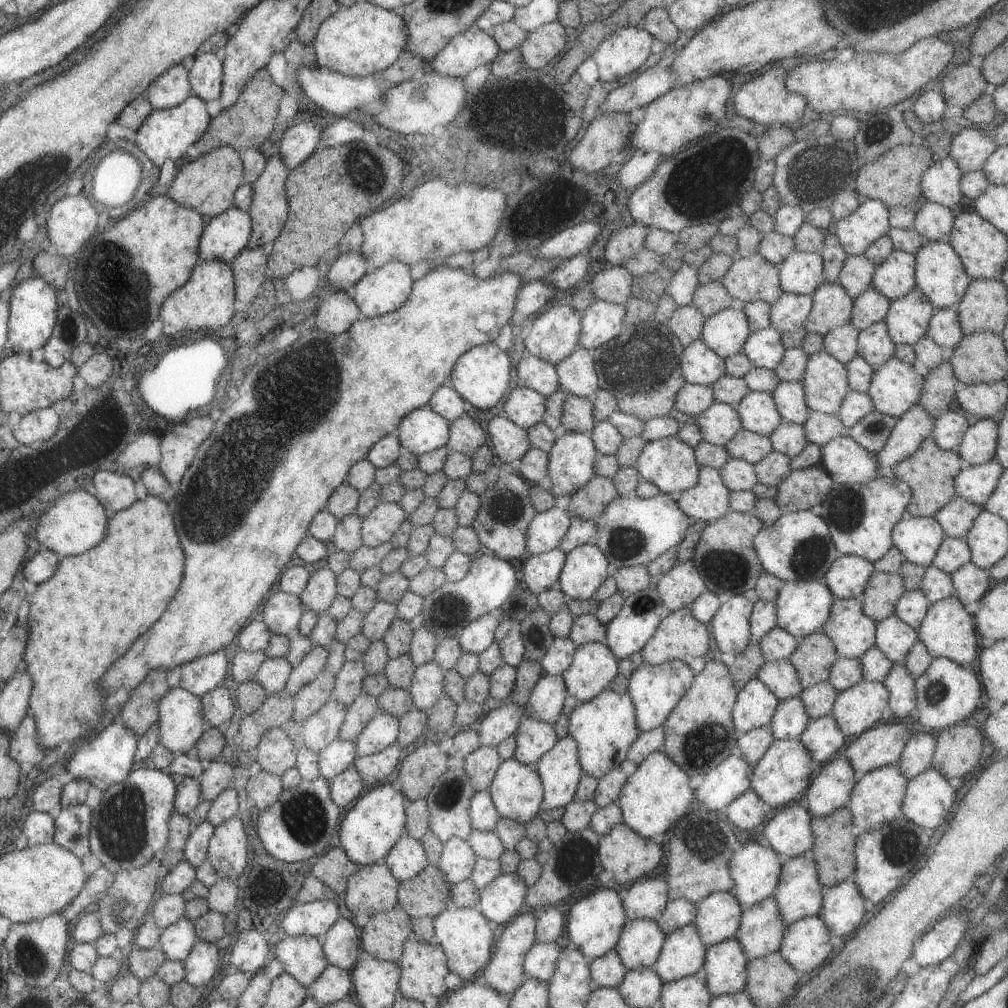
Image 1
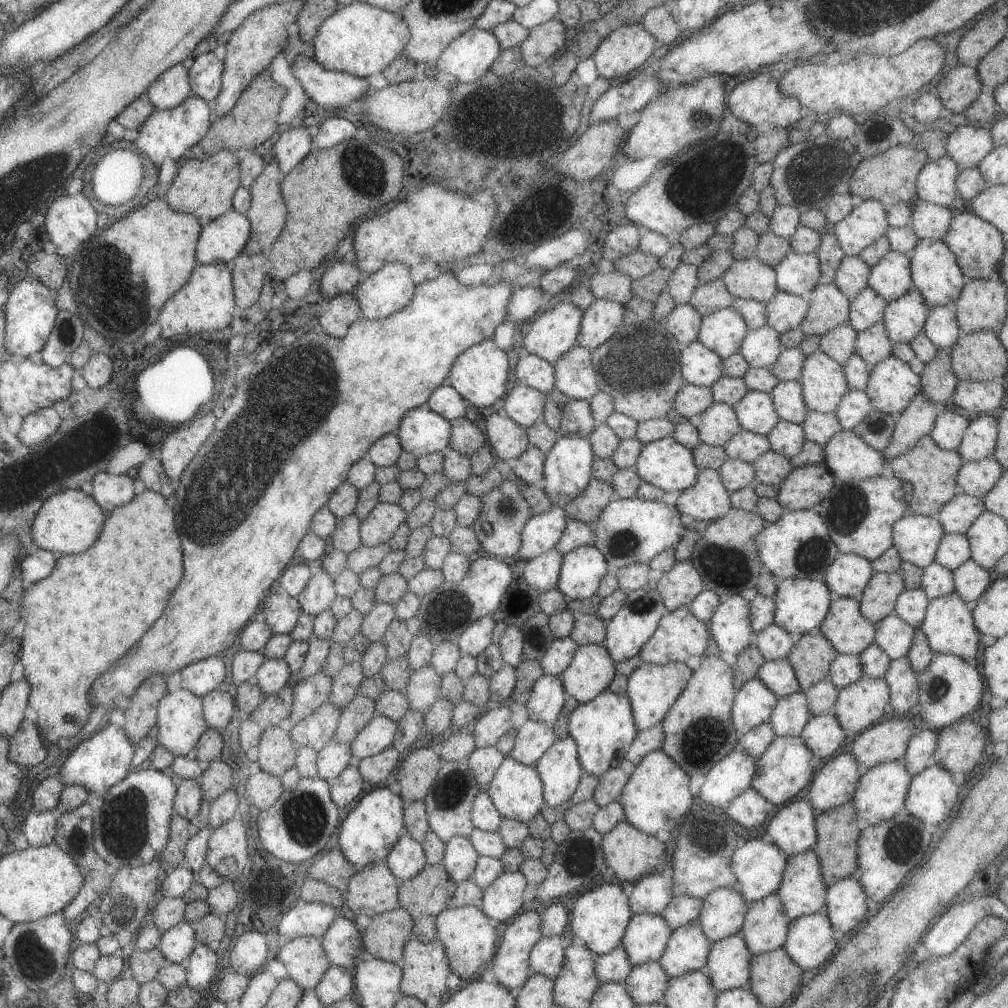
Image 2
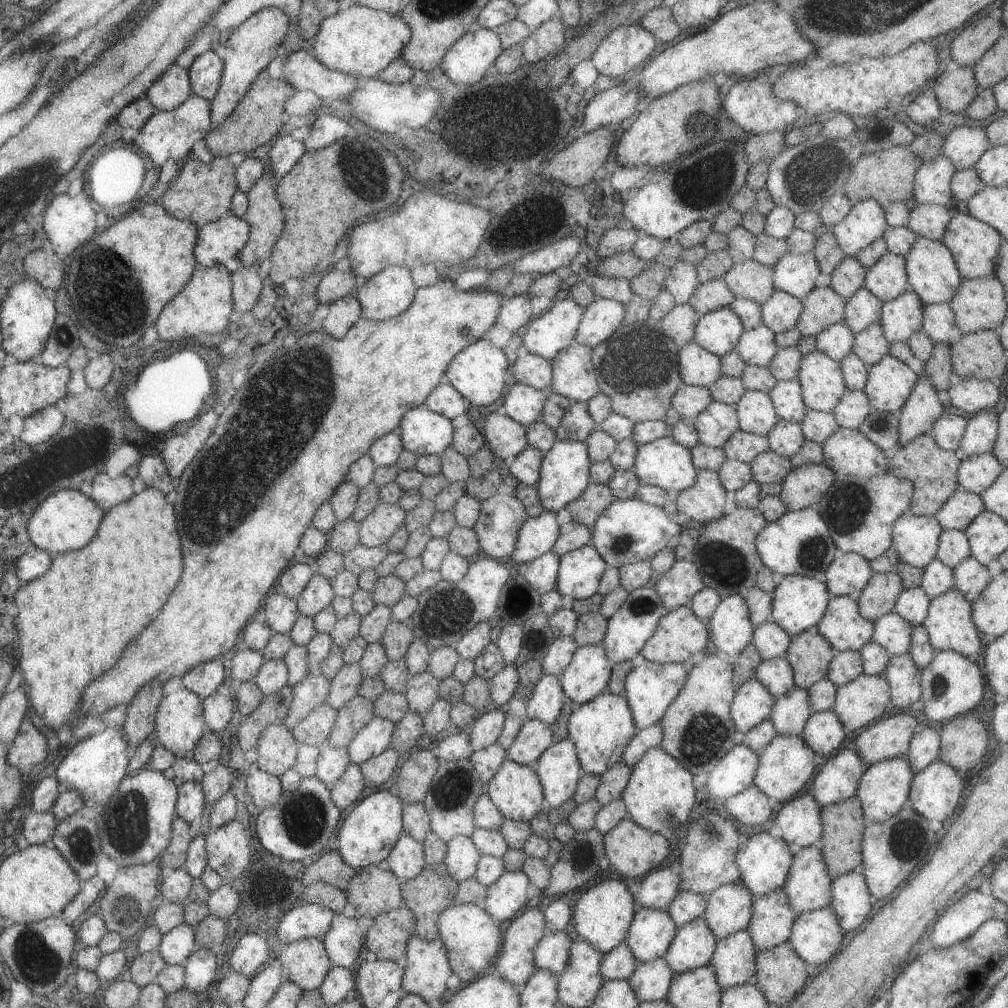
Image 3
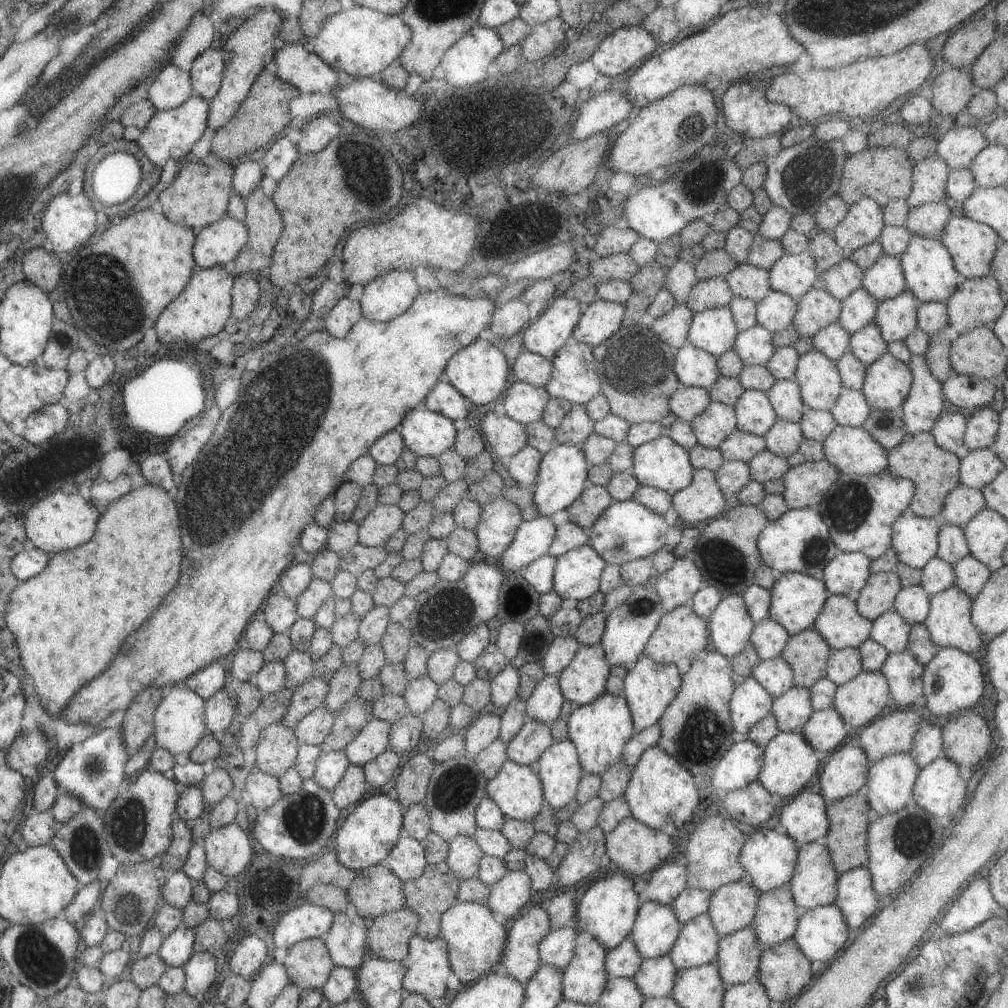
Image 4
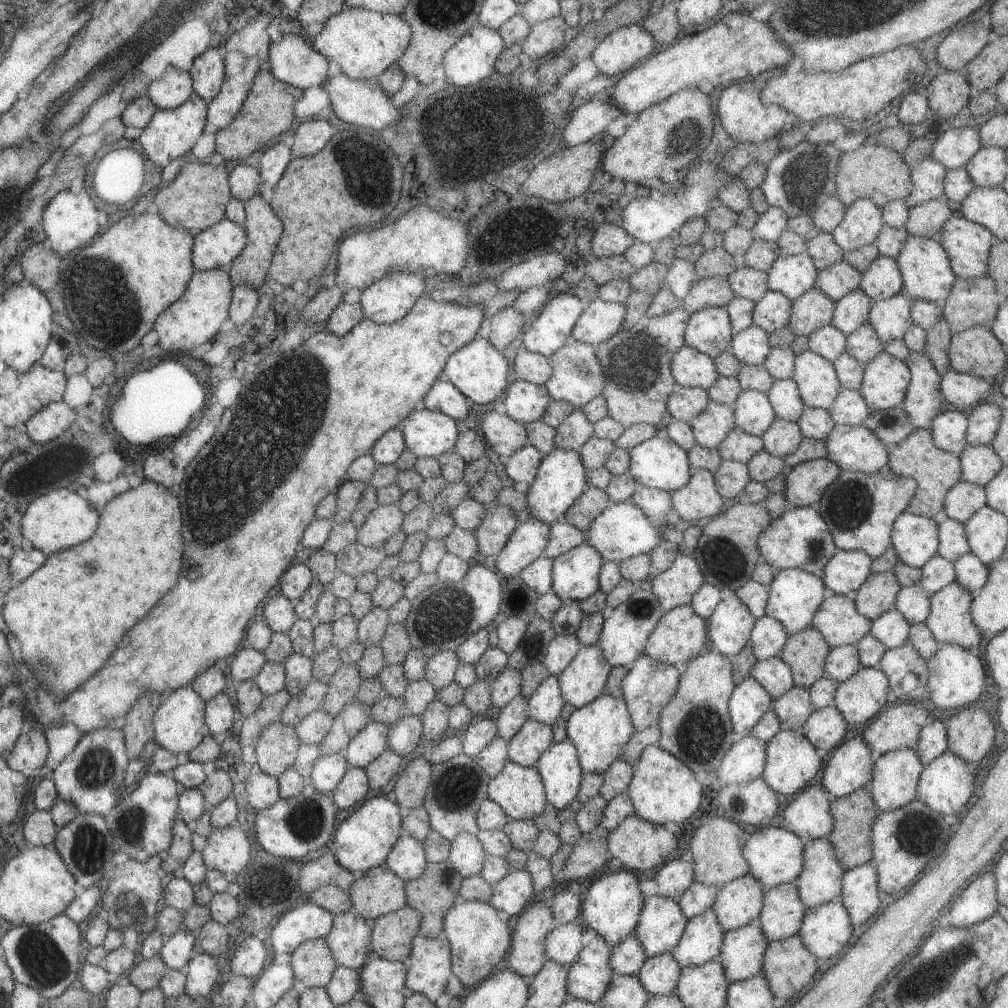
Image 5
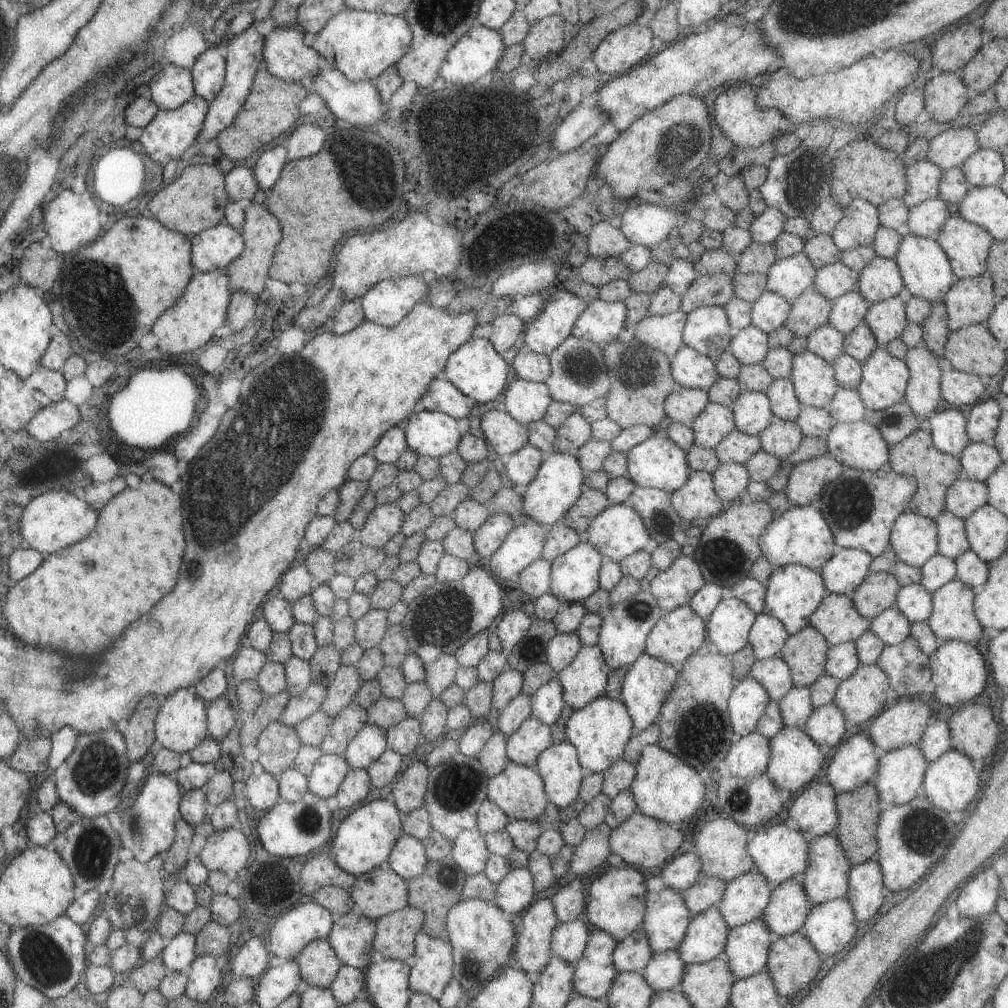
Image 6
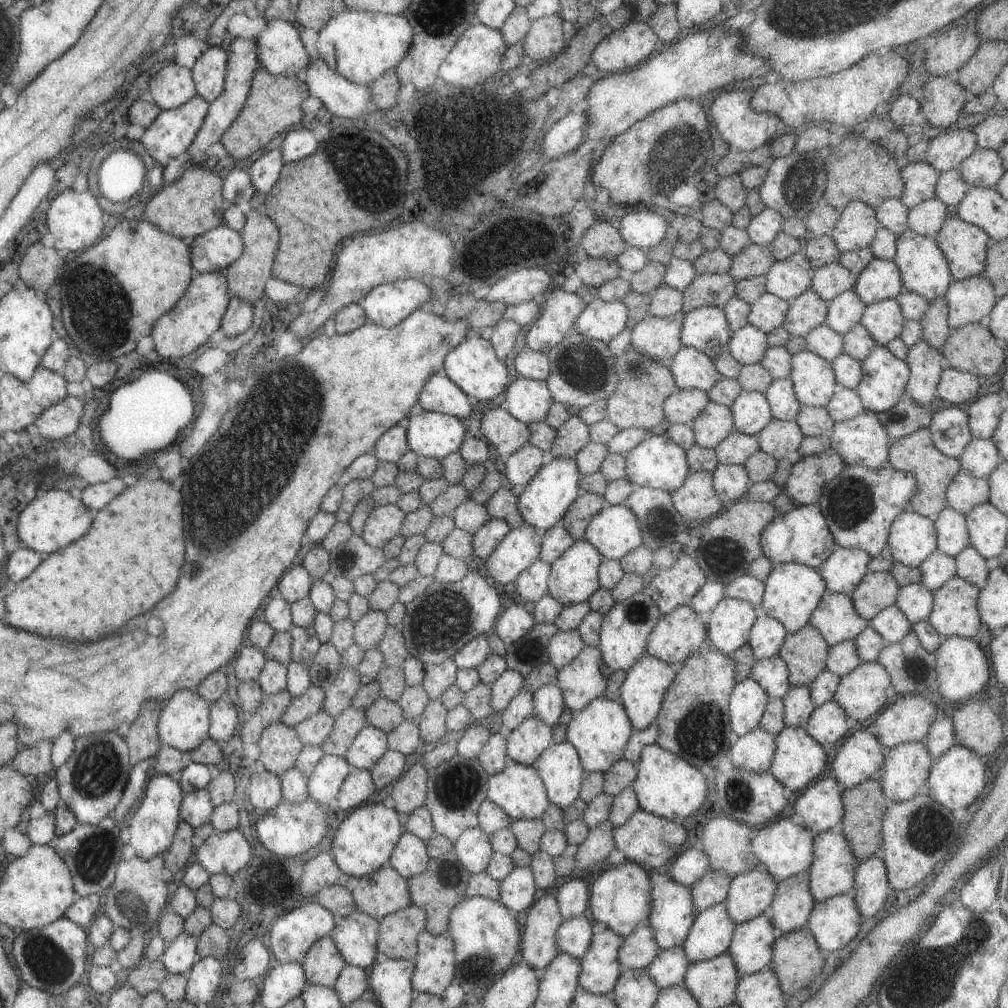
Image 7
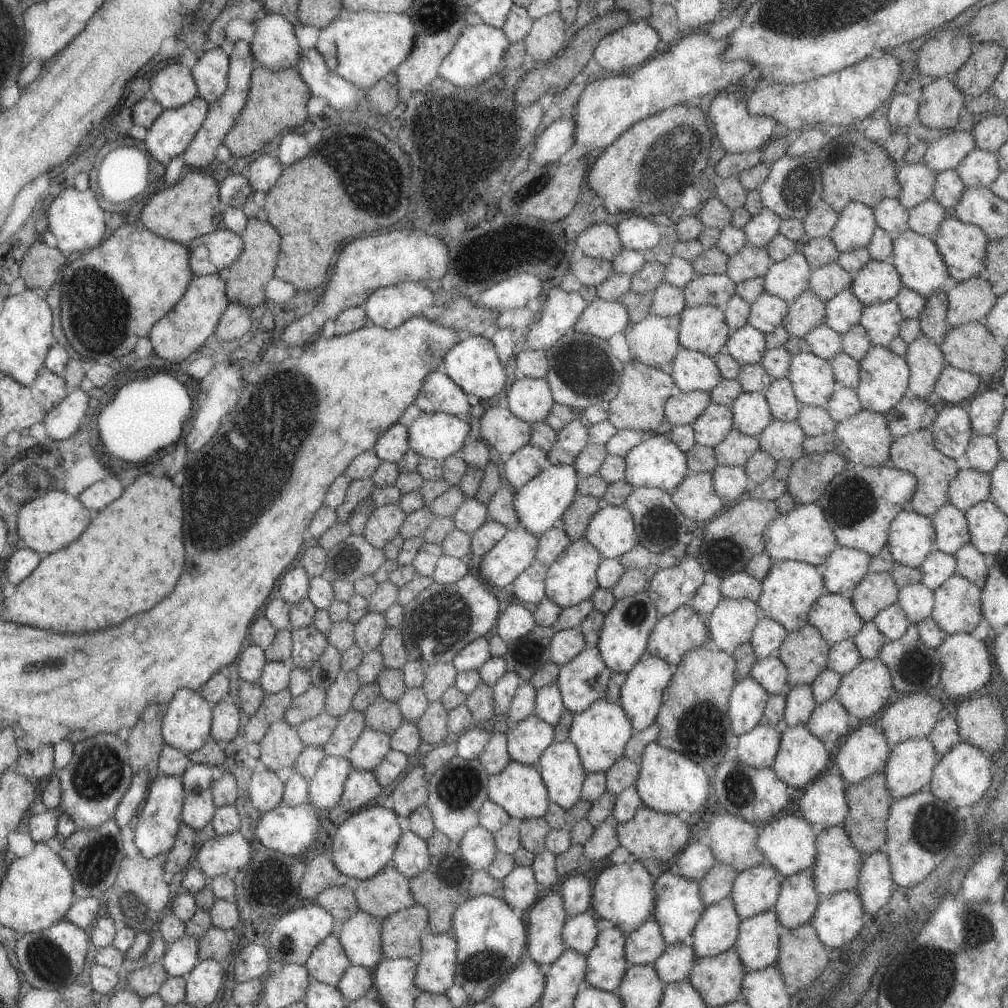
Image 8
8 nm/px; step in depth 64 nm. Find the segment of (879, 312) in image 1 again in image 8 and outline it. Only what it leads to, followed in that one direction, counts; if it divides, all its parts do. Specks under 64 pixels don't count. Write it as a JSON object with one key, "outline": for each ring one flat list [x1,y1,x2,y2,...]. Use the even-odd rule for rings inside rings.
{"outline":[[849,287,824,301,822,324,836,333,844,333,858,322,864,306,853,296]]}

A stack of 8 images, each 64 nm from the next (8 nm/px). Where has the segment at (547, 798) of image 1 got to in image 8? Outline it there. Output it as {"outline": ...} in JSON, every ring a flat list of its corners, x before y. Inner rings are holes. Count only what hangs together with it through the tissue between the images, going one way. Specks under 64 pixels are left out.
{"outline":[[567,739,553,741,534,764,546,788,550,803,566,811,580,799,580,788,586,772,575,746]]}

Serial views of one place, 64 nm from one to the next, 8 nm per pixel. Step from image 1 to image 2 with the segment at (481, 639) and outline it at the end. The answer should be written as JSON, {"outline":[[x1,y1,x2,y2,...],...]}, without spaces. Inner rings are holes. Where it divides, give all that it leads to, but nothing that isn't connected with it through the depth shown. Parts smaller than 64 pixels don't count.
{"outline":[[487,615,472,622,456,639,455,646,461,655,476,657,491,643,491,630,495,622]]}

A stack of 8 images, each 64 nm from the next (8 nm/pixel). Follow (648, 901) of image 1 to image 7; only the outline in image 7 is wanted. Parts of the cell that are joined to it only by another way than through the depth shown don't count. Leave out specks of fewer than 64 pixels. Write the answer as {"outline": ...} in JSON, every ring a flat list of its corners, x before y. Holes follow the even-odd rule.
{"outline":[[687,848,684,852,677,853,663,868,662,872,675,882,690,887,708,870,706,852,703,849]]}

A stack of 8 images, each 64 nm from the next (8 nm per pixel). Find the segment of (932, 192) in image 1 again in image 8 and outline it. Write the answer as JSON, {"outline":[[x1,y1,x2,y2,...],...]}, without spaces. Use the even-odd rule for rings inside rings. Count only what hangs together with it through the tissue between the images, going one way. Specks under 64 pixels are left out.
{"outline":[[922,162,900,163,895,173,899,185,896,196,899,204,909,210,925,199,931,198,935,177,936,173]]}

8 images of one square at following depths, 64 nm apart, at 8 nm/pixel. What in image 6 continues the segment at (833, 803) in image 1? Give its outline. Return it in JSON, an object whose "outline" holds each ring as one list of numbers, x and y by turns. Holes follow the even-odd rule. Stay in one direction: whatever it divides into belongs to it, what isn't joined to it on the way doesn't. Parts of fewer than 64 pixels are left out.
{"outline":[[854,729,839,744,825,766,825,780,837,793,870,783,877,770,874,742,861,730]]}

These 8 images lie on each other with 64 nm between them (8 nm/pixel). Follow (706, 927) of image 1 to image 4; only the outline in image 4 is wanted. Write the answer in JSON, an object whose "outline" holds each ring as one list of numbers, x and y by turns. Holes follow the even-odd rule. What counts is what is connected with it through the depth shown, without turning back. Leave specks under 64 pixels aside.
{"outline":[[744,877,735,882,721,885,712,891,705,913,709,915,711,924,715,927,720,938,750,924,756,913,758,896,758,890]]}

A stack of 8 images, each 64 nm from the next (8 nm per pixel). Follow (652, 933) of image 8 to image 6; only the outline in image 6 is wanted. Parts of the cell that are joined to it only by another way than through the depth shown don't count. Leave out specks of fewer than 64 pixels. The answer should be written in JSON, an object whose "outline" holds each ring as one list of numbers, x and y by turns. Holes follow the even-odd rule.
{"outline":[[635,929,616,944,612,952,612,965,617,972,637,973,652,956,653,952,648,945,646,934,641,929]]}

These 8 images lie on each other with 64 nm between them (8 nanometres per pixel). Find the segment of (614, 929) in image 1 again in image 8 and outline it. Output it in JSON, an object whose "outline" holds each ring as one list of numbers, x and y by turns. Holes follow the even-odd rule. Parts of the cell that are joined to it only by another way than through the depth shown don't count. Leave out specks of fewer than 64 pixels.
{"outline":[[639,860,607,866,603,868,592,884,590,912,602,924,613,924,628,935,640,924,652,918,655,904,654,878,640,864]]}

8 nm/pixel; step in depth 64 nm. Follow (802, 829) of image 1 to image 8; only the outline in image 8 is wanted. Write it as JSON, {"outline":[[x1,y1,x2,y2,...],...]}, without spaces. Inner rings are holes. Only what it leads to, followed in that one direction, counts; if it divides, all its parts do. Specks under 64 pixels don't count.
{"outline":[[821,773,809,783,797,800,799,816,817,830,841,824,848,811,846,787,839,774]]}

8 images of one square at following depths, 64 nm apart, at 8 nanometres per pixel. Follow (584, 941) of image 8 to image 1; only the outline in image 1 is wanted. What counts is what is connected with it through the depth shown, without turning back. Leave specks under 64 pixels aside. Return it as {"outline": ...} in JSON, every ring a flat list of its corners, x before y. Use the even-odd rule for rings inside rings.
{"outline":[[555,941,546,943,535,942,526,952,522,969,526,977,539,979,547,982,554,973,555,963,561,948]]}

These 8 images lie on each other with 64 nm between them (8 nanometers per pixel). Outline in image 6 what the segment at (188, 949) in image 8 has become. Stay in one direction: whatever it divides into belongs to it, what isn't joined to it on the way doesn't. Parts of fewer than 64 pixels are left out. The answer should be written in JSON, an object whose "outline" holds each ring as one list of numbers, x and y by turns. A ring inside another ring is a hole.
{"outline":[[181,930,163,947,159,956,169,972,181,973,189,968,197,958,194,942,194,935]]}

